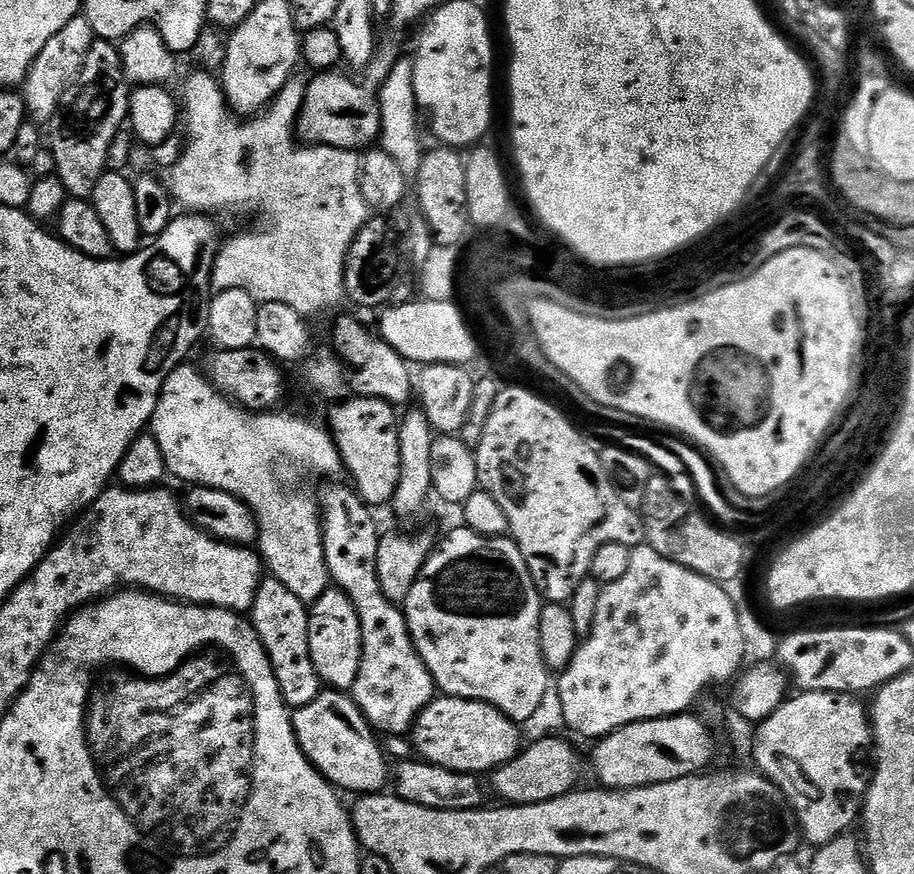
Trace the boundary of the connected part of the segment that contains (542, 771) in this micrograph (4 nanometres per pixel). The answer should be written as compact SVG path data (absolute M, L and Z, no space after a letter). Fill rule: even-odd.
M544 736L532 745L516 753L510 762L491 773L492 788L501 796L501 801L513 804L537 804L558 798L573 791L580 780L580 756L568 740L556 736Z

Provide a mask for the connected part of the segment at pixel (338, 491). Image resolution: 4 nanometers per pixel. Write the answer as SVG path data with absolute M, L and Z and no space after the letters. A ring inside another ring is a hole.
M332 482L321 496L320 529L324 557L331 583L345 592L358 614L362 626L362 662L350 695L377 733L407 737L412 725L438 689L430 670L422 662L408 629L401 605L392 604L378 586L378 546L381 533L376 532L373 509L351 487Z

